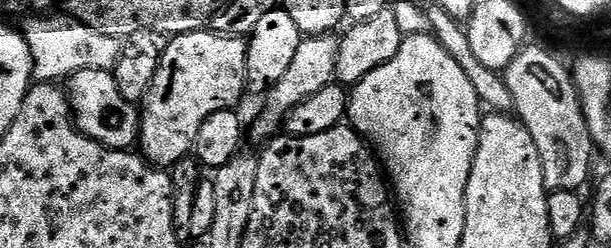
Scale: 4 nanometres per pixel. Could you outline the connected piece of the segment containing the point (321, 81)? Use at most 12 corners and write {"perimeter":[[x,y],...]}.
{"perimeter":[[307,36],[264,97],[253,124],[260,142],[311,94],[337,80],[341,41]]}

